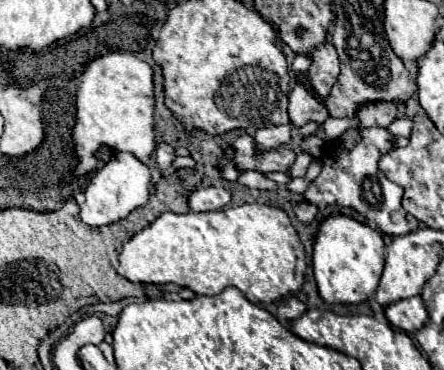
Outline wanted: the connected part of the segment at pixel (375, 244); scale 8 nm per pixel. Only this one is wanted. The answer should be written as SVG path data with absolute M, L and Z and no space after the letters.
M343 215L329 217L321 223L313 245L313 273L323 301L343 305L359 305L367 301L379 285L383 265L385 243L375 229Z

